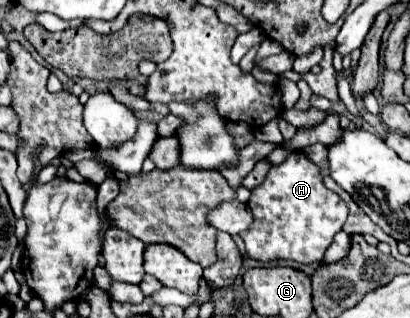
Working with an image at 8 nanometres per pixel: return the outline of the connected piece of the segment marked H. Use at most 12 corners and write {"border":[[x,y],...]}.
{"border":[[290,152],[248,206],[248,256],[320,262],[348,218]]}

